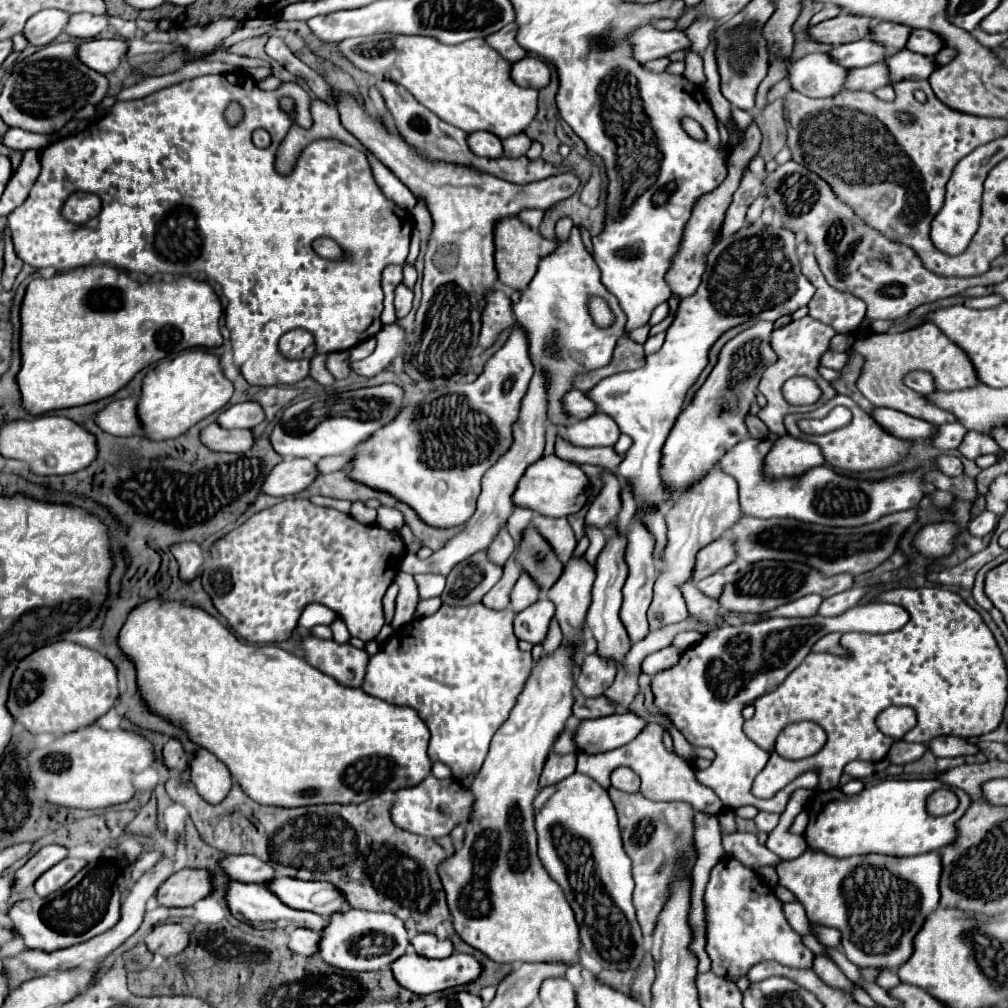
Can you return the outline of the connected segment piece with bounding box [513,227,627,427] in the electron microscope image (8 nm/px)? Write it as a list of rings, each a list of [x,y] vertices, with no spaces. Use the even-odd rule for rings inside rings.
[[[577,227],[571,229],[571,237],[567,241],[559,241],[559,247],[551,257],[545,257],[539,263],[537,275],[523,291],[519,303],[513,307],[513,313],[517,317],[517,325],[525,329],[531,363],[547,375],[547,417],[557,427],[567,427],[571,417],[563,407],[563,395],[573,387],[577,375],[609,365],[617,341],[627,335],[627,317],[619,307],[617,297],[613,297],[601,283],[601,271],[593,257],[585,251],[581,231]],[[589,295],[601,295],[607,299],[617,317],[613,327],[599,329],[593,325],[593,319],[589,319],[587,311]]]

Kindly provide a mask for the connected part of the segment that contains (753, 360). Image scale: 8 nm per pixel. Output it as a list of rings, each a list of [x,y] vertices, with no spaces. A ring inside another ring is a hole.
[[[757,321],[753,327],[731,339],[721,355],[707,381],[695,393],[691,405],[683,409],[677,417],[675,427],[669,433],[669,439],[663,447],[663,481],[673,487],[673,493],[679,495],[697,475],[705,475],[709,463],[717,463],[735,443],[747,437],[745,415],[755,403],[757,383],[763,371],[777,361],[775,351],[771,349],[771,321]]]

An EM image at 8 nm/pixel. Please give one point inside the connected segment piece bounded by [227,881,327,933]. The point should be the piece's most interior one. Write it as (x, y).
(255, 904)

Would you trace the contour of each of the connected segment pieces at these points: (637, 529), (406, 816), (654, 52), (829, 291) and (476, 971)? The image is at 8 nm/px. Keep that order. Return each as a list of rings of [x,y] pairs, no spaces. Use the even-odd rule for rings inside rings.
[[[635,519],[631,531],[627,533],[625,563],[629,567],[629,575],[627,575],[627,581],[623,585],[623,607],[621,607],[621,621],[623,621],[623,625],[625,625],[627,633],[629,633],[629,639],[633,643],[641,641],[647,635],[647,631],[649,631],[647,607],[651,603],[653,583],[657,579],[657,569],[655,569],[655,561],[653,561],[653,547],[655,547],[653,535],[649,533],[649,529],[639,519]]]
[[[429,775],[419,785],[403,787],[395,791],[395,803],[391,807],[391,821],[409,833],[437,839],[437,837],[449,835],[457,823],[469,821],[471,805],[473,805],[471,791],[465,791],[457,779],[453,777],[437,779]]]
[[[643,27],[633,35],[633,53],[639,63],[667,57],[679,49],[689,49],[691,41],[685,31],[659,31],[655,27]]]
[[[813,251],[803,257],[801,269],[805,277],[817,287],[815,297],[807,305],[809,315],[825,325],[831,325],[839,333],[855,333],[857,325],[865,317],[865,303],[859,297],[845,291],[837,291],[829,285],[821,275]]]
[[[405,953],[401,959],[397,959],[393,963],[395,979],[417,995],[429,995],[429,993],[445,991],[445,989],[451,989],[457,985],[467,985],[467,983],[475,981],[481,973],[483,973],[481,963],[473,955],[465,955],[465,953],[453,953],[447,959],[427,959],[417,953]]]

